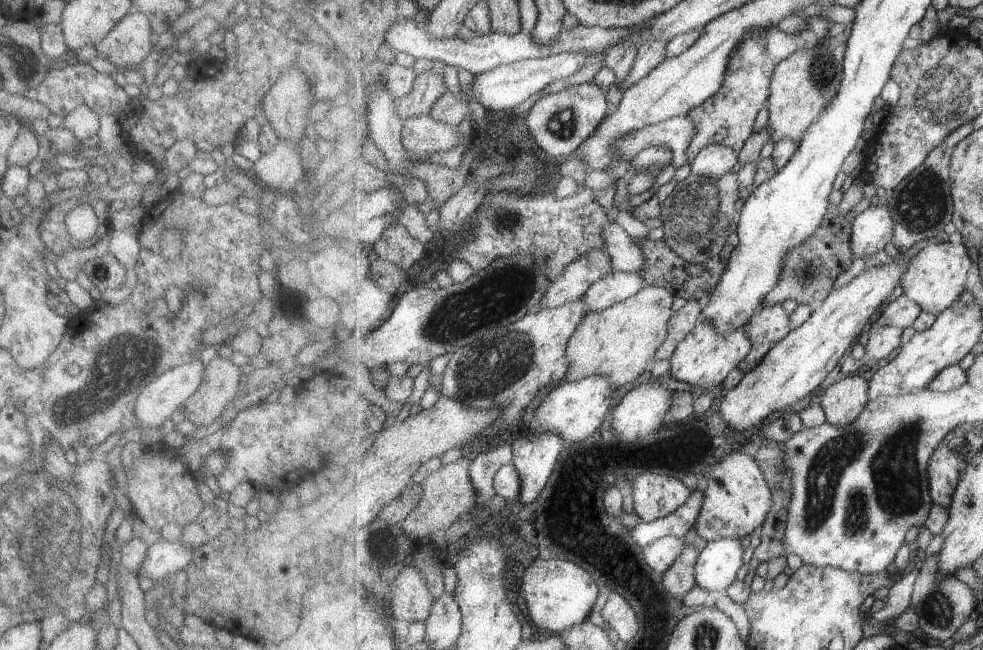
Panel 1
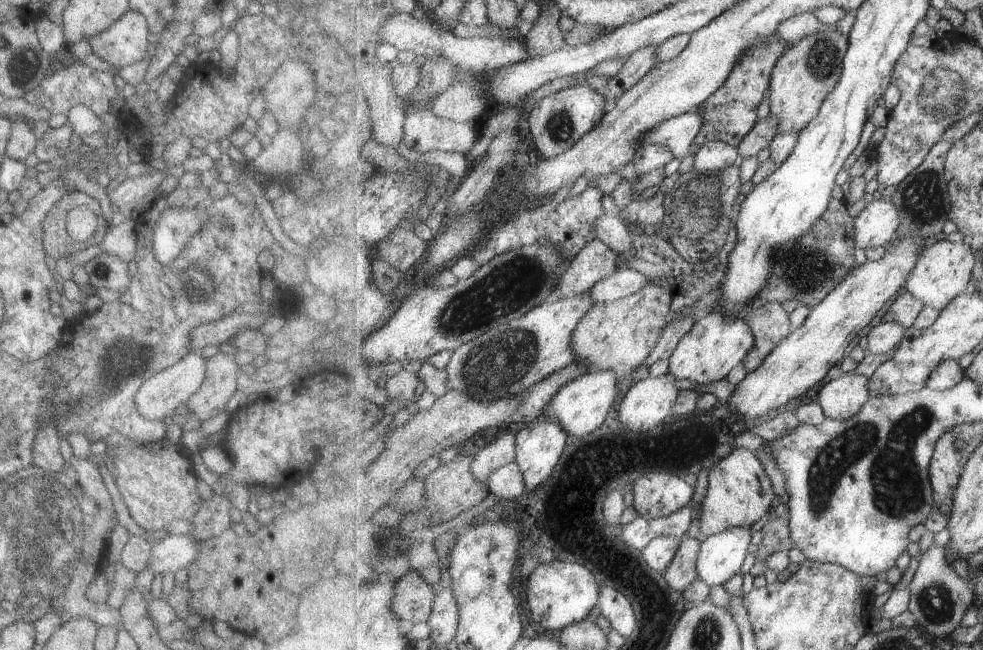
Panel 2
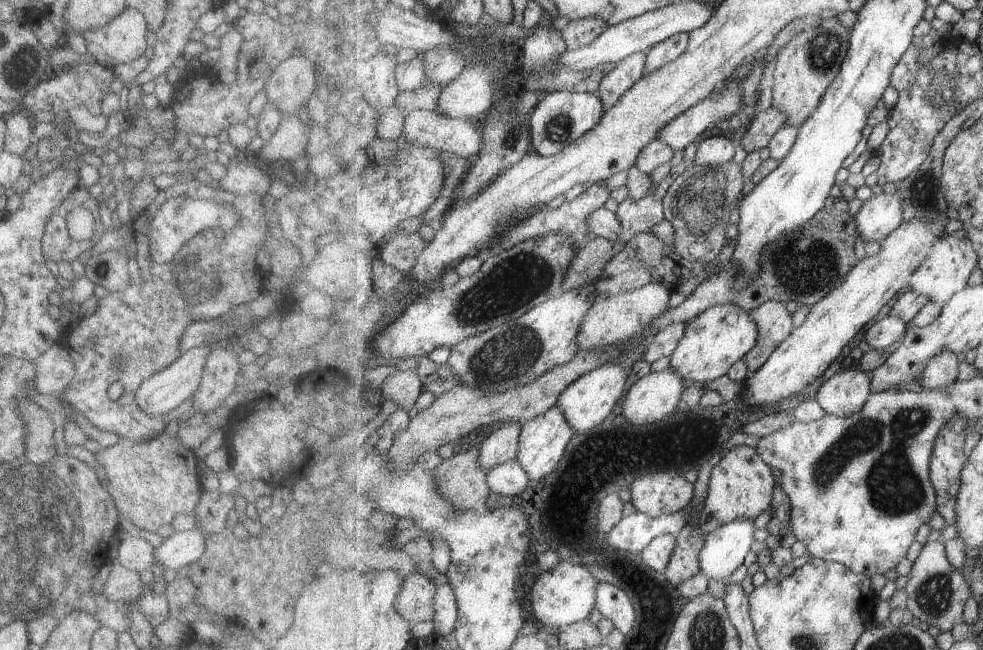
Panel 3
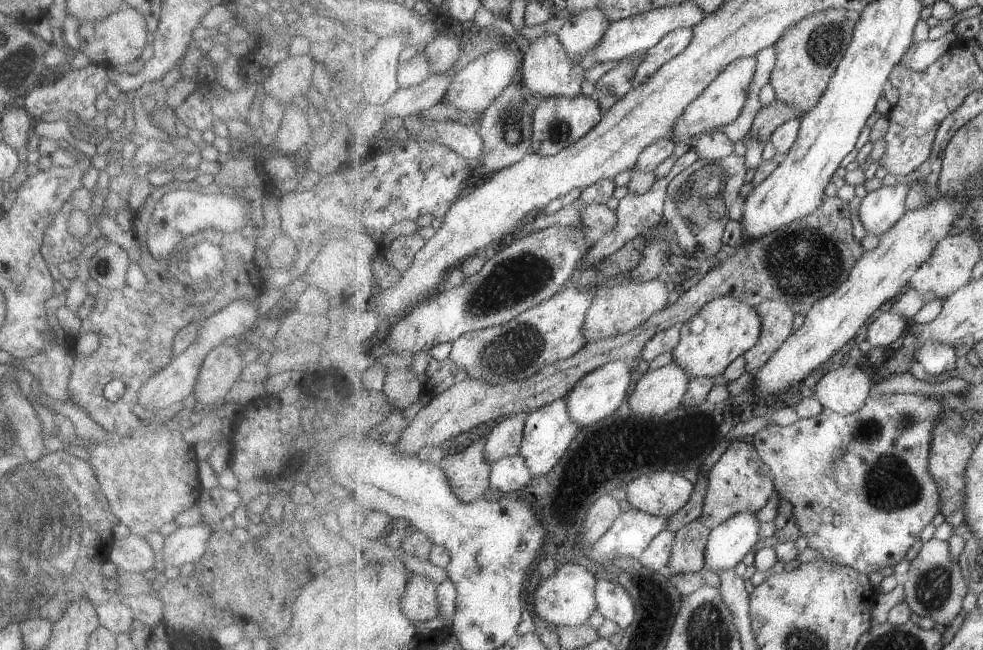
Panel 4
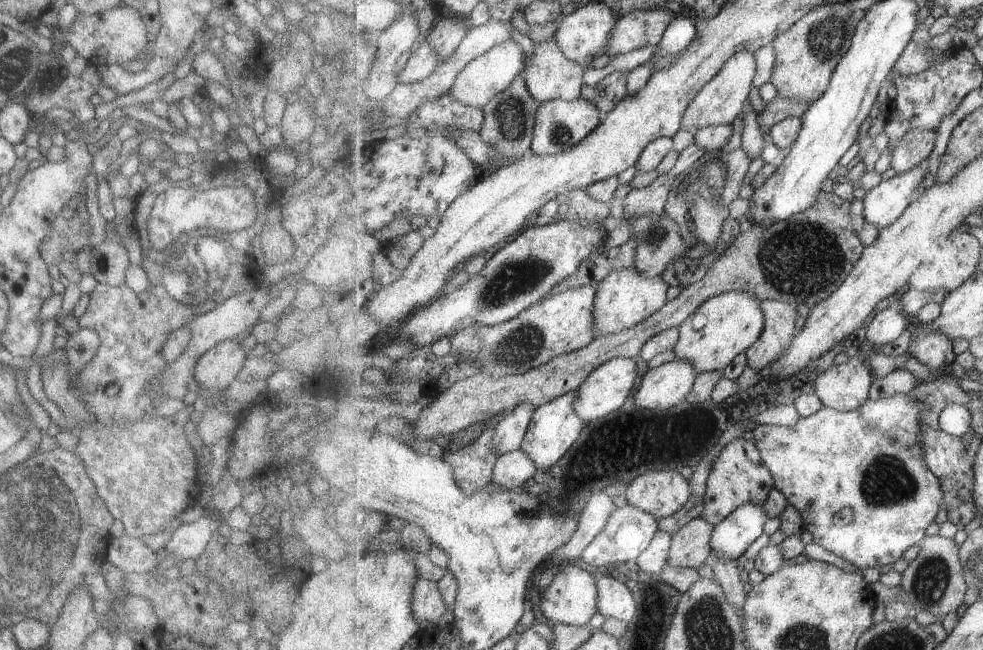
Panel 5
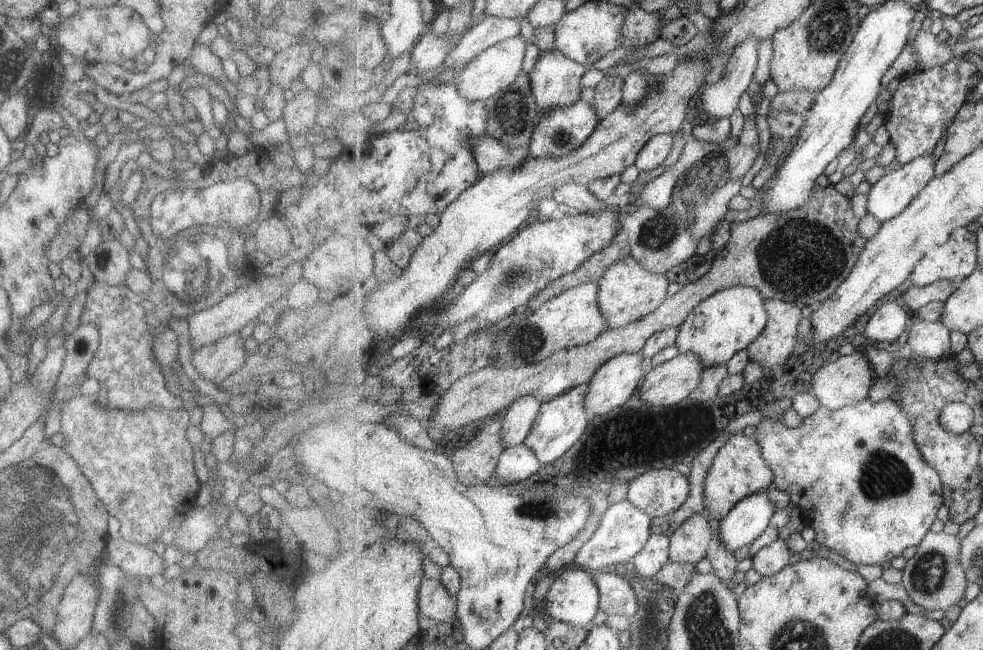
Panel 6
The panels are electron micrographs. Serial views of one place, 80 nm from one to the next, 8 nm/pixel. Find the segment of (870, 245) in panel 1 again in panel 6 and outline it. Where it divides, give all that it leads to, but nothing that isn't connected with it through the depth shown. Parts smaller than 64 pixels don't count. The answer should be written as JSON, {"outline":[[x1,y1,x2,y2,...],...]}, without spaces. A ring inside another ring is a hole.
{"outline":[[925,155,910,163,904,164,900,169,881,177,867,194,867,212,875,215,882,222,893,220,899,216,913,202,913,199,936,177,936,158]]}

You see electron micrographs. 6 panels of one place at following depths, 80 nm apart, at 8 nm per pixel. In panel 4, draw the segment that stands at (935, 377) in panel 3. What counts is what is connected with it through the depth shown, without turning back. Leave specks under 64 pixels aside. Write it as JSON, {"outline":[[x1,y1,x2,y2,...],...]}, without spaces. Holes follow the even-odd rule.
{"outline":[[933,341,920,350,919,360,920,370,931,376,941,376,955,370,959,357,952,346]]}

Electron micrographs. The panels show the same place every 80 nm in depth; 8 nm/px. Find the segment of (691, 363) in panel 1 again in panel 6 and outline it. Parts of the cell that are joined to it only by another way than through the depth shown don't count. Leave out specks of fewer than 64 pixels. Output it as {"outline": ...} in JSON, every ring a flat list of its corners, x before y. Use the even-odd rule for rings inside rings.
{"outline":[[753,287,723,289,693,309,688,320,679,327,675,345,681,353,699,355,705,369,728,364,735,354,747,349,765,332,770,319,765,301,762,292]]}

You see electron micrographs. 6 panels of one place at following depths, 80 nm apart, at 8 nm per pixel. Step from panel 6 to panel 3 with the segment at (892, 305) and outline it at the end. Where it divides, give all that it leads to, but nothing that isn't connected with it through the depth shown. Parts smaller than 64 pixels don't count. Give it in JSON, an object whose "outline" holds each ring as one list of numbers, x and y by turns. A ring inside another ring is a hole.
{"outline":[[887,315,874,322,865,333,865,340,871,349,878,352,889,350,895,342,901,341,907,334,907,323,899,317]]}

